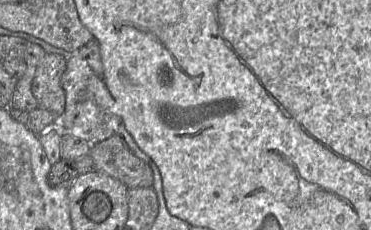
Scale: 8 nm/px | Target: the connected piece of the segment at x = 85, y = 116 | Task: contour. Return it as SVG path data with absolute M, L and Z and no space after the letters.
M78 54L66 57L66 69L61 77L61 86L65 92L65 110L58 120L60 130L84 139L91 145L116 135L121 118L115 110L115 100L103 79L98 77Z

